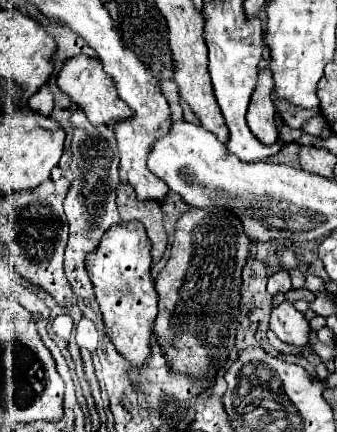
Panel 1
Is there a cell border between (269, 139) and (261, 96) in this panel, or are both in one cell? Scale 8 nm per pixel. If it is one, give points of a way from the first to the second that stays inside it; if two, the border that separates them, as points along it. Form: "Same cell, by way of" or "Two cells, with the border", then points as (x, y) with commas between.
Same cell, by way of (262, 118)

